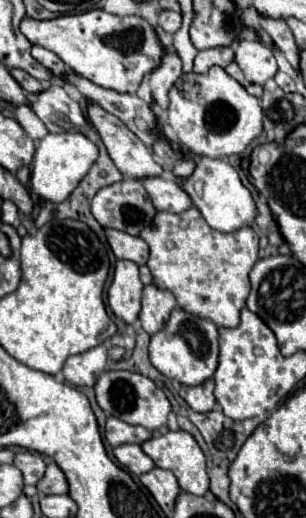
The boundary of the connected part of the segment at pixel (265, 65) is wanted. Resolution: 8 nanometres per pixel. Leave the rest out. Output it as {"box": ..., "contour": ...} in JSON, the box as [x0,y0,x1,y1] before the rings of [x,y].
{"box":[235,40,277,86],"contour":[[[239,40],[239,46],[235,50],[235,62],[249,82],[261,86],[277,72],[277,62],[271,48],[267,48],[259,40]]]}

